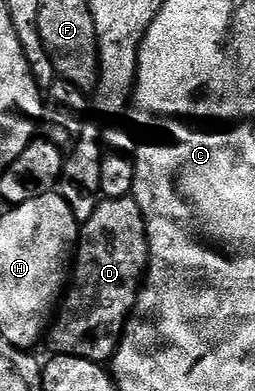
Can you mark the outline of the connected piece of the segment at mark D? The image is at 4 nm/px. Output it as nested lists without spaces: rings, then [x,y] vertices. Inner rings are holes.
[[[104,197],[97,212],[82,223],[77,253],[73,258],[73,277],[69,289],[49,326],[49,342],[59,356],[110,363],[127,322],[135,313],[139,291],[151,265],[147,225],[134,197]]]

